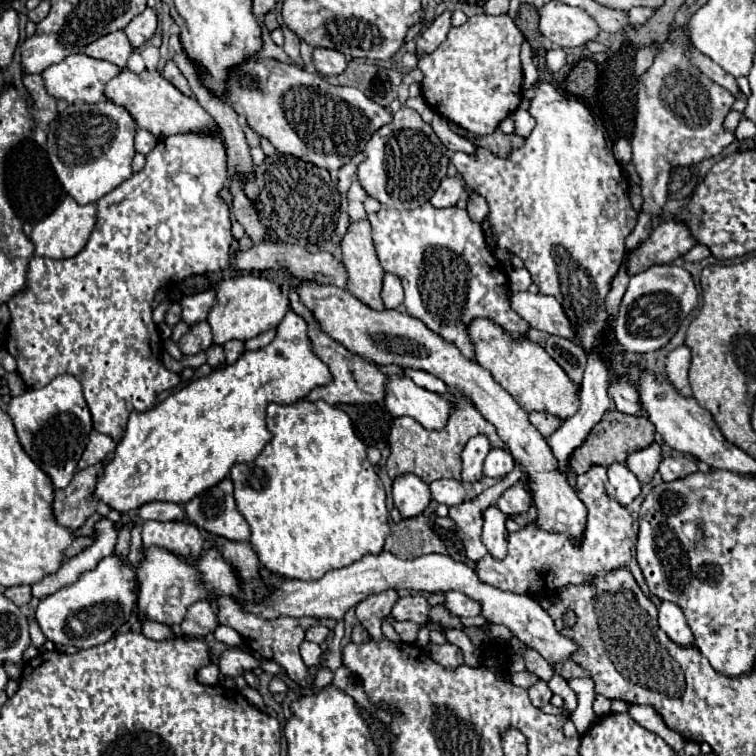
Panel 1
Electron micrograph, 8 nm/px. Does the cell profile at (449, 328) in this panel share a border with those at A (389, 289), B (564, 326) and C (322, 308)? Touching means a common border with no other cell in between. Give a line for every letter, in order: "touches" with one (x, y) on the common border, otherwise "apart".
A: touches (400, 283)
B: touches (515, 311)
C: touches (438, 334)

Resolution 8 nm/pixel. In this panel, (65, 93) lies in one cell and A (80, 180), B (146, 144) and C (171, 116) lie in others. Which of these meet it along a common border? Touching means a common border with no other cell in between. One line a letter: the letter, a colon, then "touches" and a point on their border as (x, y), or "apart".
A: touches (86, 103)
B: apart
C: touches (108, 82)

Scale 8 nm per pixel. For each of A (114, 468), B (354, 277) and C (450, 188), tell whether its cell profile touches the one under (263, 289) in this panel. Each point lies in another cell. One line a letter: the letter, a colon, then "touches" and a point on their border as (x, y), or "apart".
A: touches (281, 319)
B: apart
C: apart

